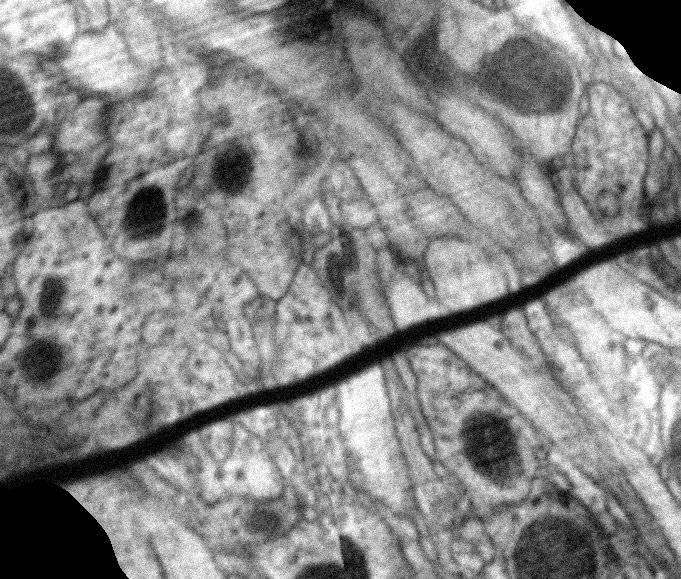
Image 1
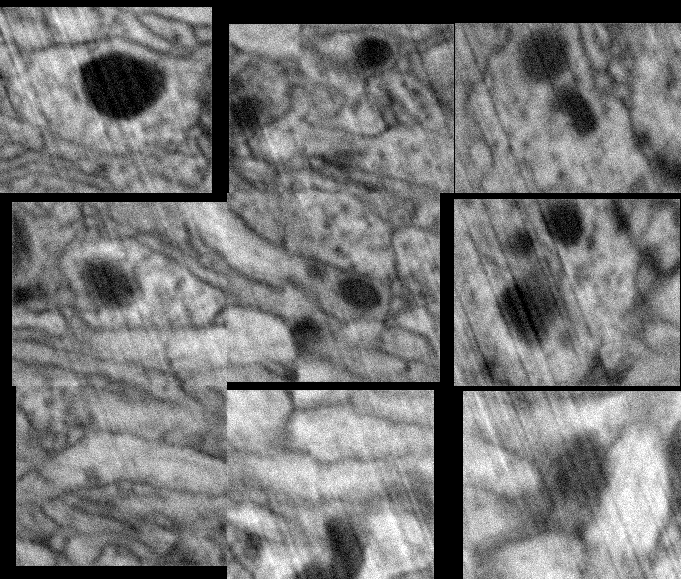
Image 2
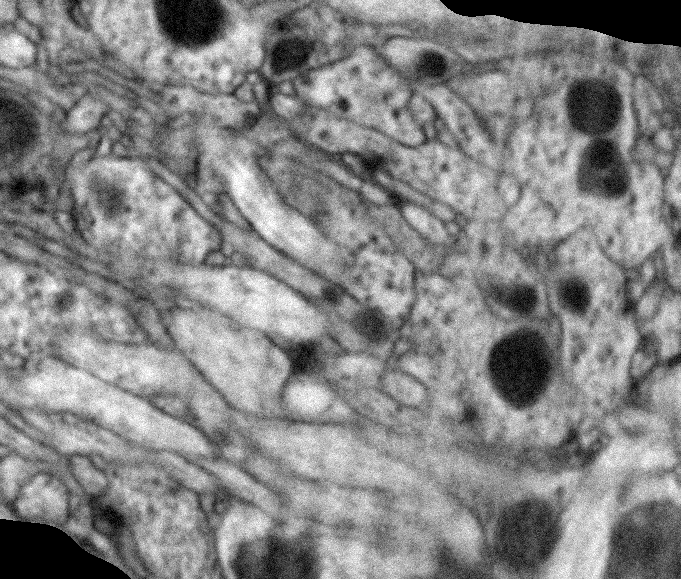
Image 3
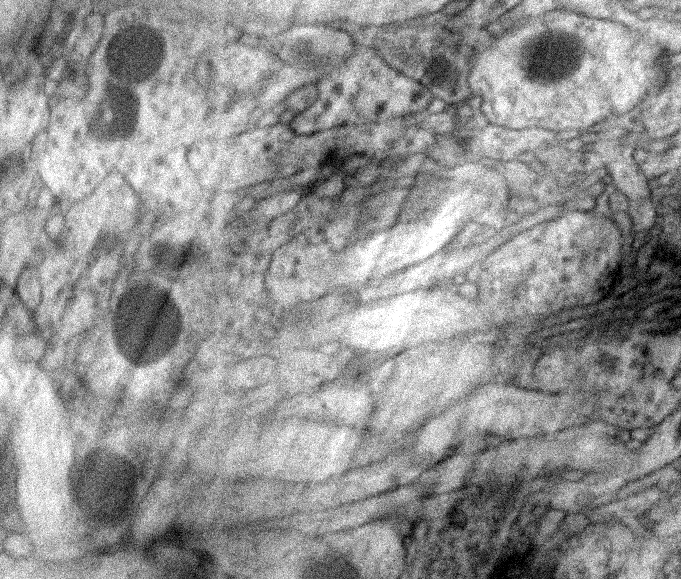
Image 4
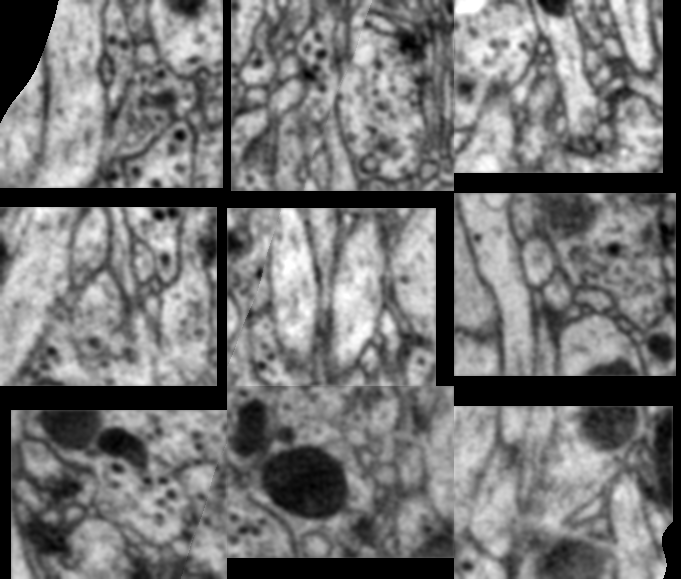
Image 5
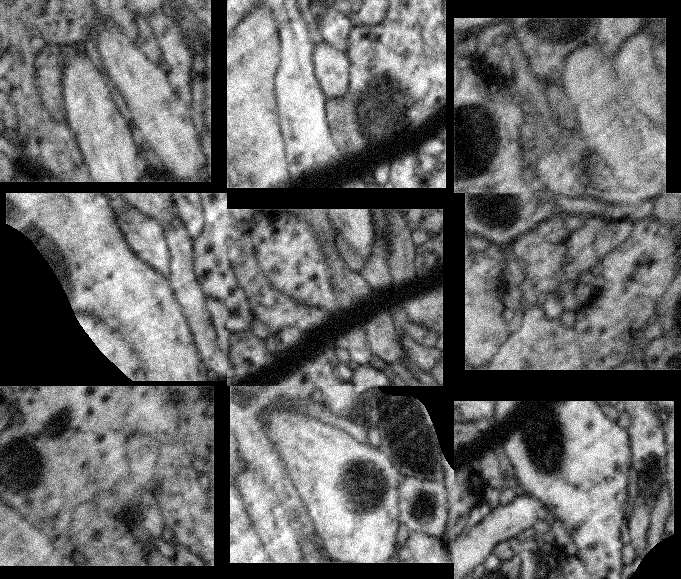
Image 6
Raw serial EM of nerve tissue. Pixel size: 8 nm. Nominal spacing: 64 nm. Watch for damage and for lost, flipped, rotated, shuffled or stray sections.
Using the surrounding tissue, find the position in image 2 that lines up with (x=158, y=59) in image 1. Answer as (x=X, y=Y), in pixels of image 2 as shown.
(x=649, y=340)

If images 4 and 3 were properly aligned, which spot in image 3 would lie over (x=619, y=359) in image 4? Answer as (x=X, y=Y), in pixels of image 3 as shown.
(x=53, y=294)

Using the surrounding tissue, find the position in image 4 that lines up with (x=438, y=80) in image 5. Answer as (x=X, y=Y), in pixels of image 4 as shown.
(x=586, y=320)

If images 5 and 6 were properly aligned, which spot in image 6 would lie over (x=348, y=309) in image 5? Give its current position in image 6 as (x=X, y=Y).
(x=149, y=108)

